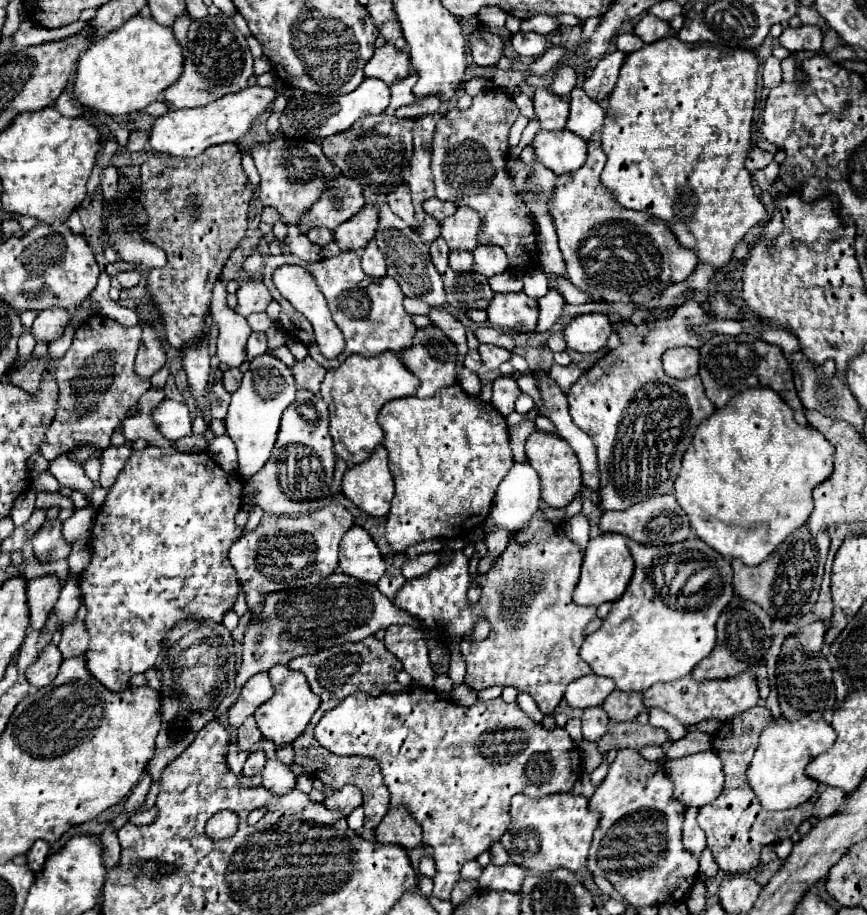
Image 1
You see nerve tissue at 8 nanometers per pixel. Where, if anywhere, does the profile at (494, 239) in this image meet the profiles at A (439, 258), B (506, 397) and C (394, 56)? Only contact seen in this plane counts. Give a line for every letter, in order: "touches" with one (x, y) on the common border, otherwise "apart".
A: apart
B: apart
C: apart

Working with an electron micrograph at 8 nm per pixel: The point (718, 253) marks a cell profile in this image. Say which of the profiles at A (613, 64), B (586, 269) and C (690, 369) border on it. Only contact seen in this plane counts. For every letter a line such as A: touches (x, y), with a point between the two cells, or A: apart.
A: touches (617, 78)
B: touches (642, 211)
C: apart

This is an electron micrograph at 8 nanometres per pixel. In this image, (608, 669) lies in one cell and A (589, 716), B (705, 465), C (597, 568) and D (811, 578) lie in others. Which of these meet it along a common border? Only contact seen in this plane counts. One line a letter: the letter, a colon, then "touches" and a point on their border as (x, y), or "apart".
A: apart
B: touches (713, 548)
C: touches (632, 573)
D: touches (732, 577)

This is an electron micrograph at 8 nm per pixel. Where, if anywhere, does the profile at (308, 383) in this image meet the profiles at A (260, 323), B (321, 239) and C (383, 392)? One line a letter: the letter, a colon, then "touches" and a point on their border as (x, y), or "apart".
A: apart
B: apart
C: touches (321, 382)

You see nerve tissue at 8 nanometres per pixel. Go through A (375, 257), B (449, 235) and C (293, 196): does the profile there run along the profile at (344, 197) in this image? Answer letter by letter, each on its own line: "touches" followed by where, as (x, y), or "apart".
A: apart
B: apart
C: touches (311, 205)

